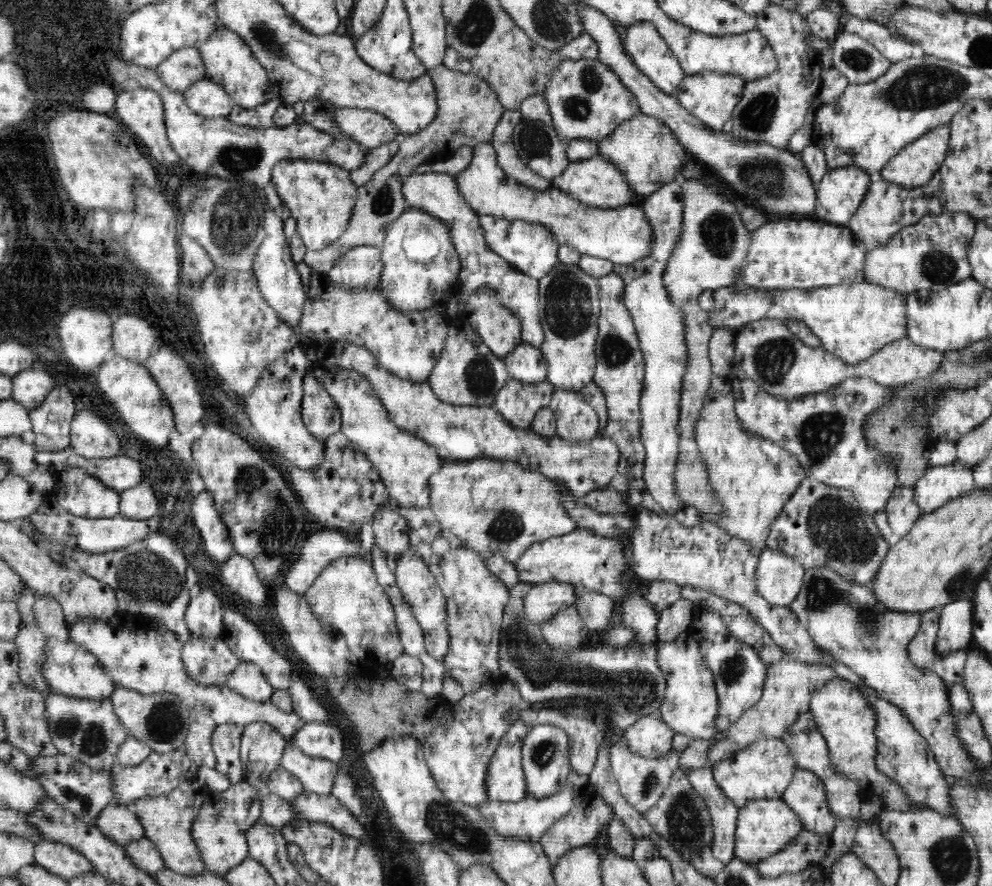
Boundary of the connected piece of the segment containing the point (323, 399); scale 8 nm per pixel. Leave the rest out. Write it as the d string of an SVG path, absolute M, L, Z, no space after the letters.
M308 373L304 378L301 407L304 424L316 438L328 440L341 430L338 405L313 373Z

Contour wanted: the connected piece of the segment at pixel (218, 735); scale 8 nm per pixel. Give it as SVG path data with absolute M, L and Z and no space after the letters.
M231 724L218 725L214 730L212 747L217 758L215 770L226 776L230 783L243 781L243 765L240 750L246 726Z

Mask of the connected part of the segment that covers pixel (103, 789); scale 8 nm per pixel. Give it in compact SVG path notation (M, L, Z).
M58 754L58 756L40 756L36 757L34 765L38 767L37 782L42 785L48 797L52 797L56 803L72 812L76 818L94 825L97 822L98 815L107 804L114 802L114 782L111 770L92 770L72 757Z

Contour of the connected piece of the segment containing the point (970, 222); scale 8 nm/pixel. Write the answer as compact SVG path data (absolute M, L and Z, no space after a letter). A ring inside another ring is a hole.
M926 212L922 218L918 218L918 222L906 226L894 234L886 245L875 251L867 252L862 273L864 282L890 288L904 293L906 296L923 289L928 291L946 290L946 288L959 284L960 281L970 277L971 269L967 262L967 251L974 234L975 220L966 213L942 212L942 214L932 214Z

